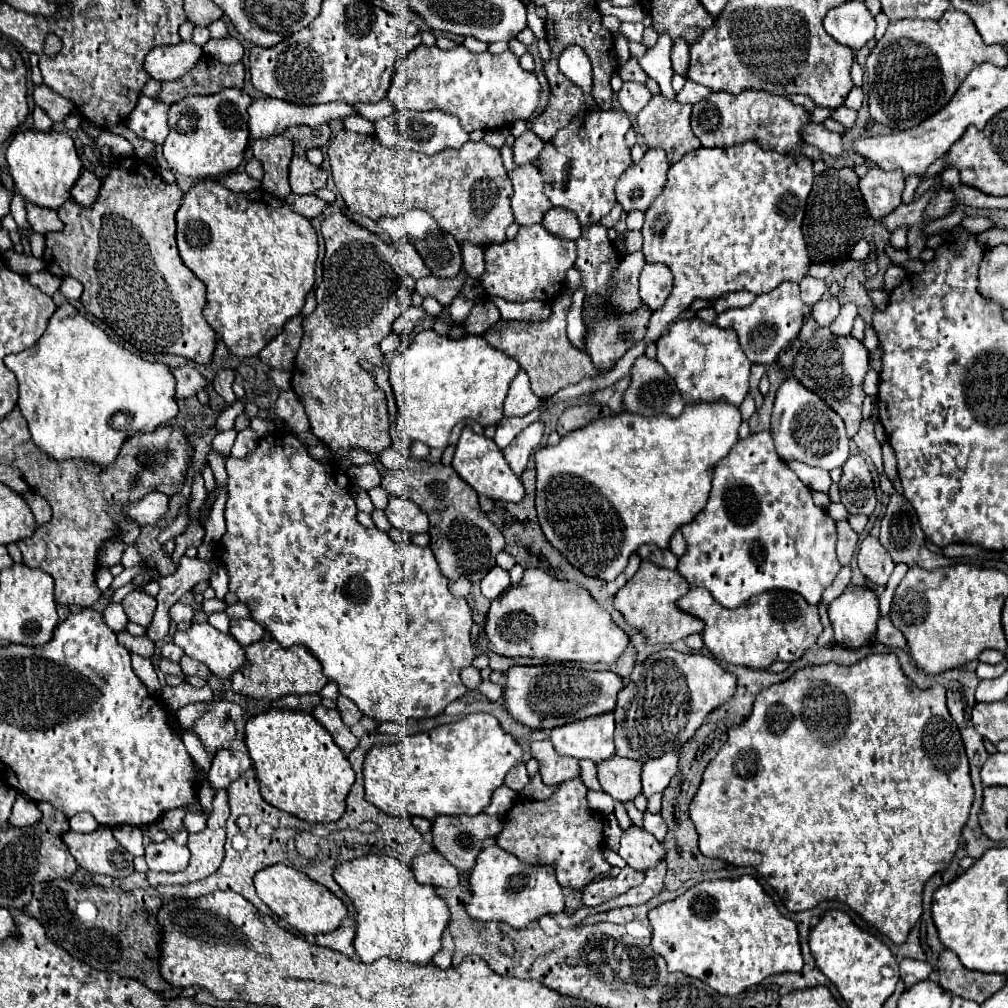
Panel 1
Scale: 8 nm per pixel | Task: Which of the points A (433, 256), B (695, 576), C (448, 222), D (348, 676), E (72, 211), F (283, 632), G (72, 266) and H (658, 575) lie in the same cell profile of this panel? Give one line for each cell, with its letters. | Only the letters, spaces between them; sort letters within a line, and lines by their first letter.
A
B
C
D F
E G
H

